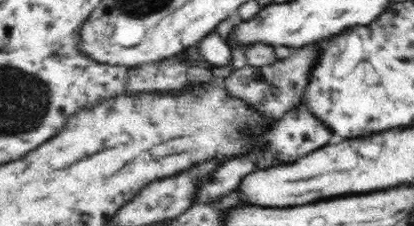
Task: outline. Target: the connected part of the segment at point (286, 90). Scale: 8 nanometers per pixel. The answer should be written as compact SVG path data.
M317 44L305 45L292 50L289 57L278 59L264 67L254 67L249 64L241 69L235 69L232 73L221 78L221 83L227 92L247 104L251 104L255 110L259 110L267 120L279 120L285 113L301 103L305 94L309 74L319 58Z

